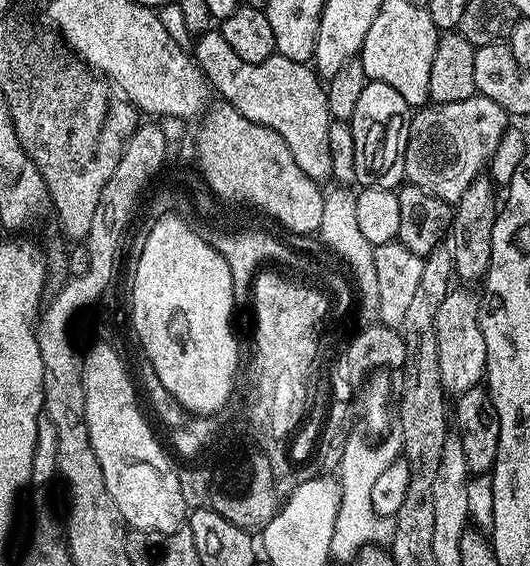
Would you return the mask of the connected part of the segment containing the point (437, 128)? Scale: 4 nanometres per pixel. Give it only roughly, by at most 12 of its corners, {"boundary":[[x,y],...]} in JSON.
{"boundary":[[476,93],[410,119],[406,181],[449,203],[496,157],[509,115]]}

